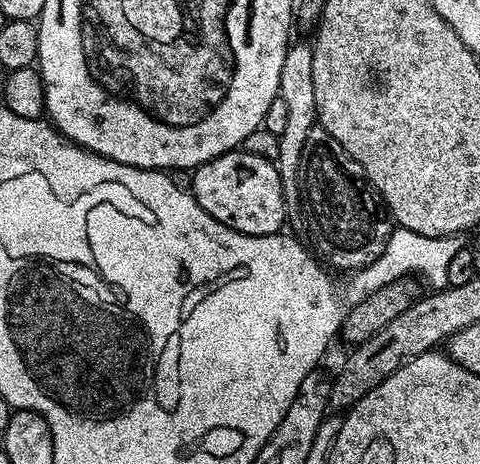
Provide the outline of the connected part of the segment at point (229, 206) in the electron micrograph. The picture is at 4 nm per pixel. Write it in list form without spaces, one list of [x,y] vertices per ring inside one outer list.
[[[241,151],[223,153],[205,161],[193,170],[194,198],[220,223],[240,231],[244,235],[263,237],[277,233],[287,220],[286,204],[280,187],[278,166],[273,161],[265,161],[257,155],[248,155]]]

